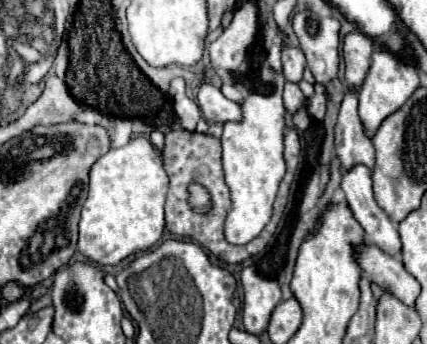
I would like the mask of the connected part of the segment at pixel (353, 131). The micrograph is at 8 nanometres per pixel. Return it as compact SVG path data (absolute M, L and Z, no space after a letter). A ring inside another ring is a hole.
M353 91L345 93L339 121L335 125L335 155L343 171L349 171L355 165L365 165L369 169L375 165L375 149L371 139L363 133L357 115L357 95Z

